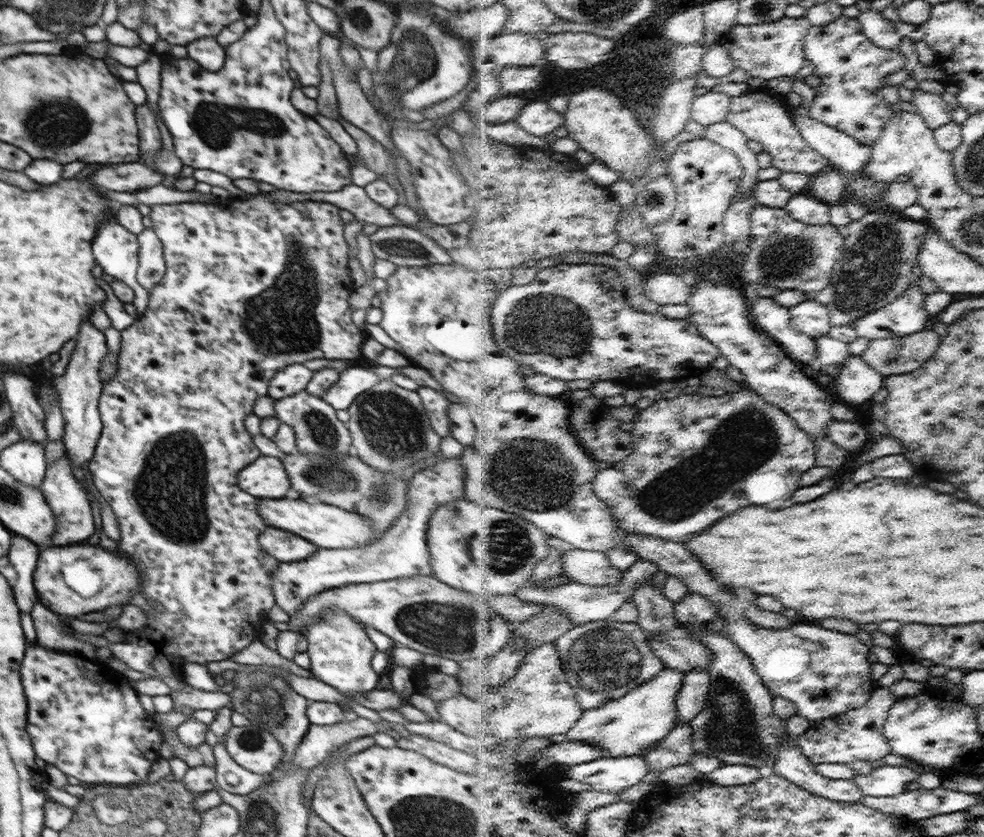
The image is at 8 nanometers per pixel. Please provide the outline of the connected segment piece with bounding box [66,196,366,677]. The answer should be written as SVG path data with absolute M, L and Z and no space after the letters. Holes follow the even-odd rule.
M252 196L248 200L228 200L226 204L185 202L154 204L151 207L149 215L152 222L151 229L156 232L156 236L162 243L166 272L160 282L154 285L143 316L140 319L136 318L127 329L121 331L122 344L118 355L118 373L108 383L103 384L98 402L103 428L95 447L95 455L88 463L96 489L110 503L114 517L118 521L119 550L124 551L129 558L139 564L140 575L142 575L140 592L150 605L150 610L144 610L146 626L140 630L124 632L123 642L119 644L108 641L103 635L82 634L74 631L71 626L66 626L66 632L76 640L88 642L97 649L108 646L113 655L124 661L129 668L151 676L164 677L179 675L180 668L186 662L206 665L209 662L229 659L234 653L260 639L268 611L275 604L272 574L281 563L266 552L258 541L258 536L269 527L258 514L258 507L256 507L258 500L237 486L238 472L261 456L253 443L253 438L245 430L244 421L253 413L252 408L256 398L268 396L268 384L272 376L289 364L303 364L312 358L344 360L355 364L355 359L361 356L361 346L366 335L354 325L351 318L354 308L350 307L348 298L356 286L348 266L353 258L350 257L350 249L348 249L350 246L344 239L346 222L341 219L340 210L341 208L322 201L295 201L282 204L282 202L272 202L268 196ZM157 604L162 604L164 610L158 610Z

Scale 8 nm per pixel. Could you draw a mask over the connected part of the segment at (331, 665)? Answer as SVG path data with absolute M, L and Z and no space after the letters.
M324 610L318 620L300 628L301 638L308 641L307 652L310 657L310 668L314 677L329 687L336 688L342 695L354 696L362 692L376 689L380 674L372 668L372 655L376 645L368 638L366 626L340 612L340 610Z

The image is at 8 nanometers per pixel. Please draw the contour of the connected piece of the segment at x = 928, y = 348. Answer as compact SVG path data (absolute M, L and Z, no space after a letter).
M932 329L910 336L894 336L872 340L862 357L887 377L904 375L918 370L930 360L941 337Z

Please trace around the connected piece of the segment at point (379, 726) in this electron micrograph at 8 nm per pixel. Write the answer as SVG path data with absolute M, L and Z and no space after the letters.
M358 717L356 720L340 722L332 726L318 726L310 724L308 732L296 748L292 763L296 767L312 769L325 762L329 754L338 749L340 745L348 744L354 739L365 736L374 736L378 731L386 732L392 729L390 722L373 722Z

